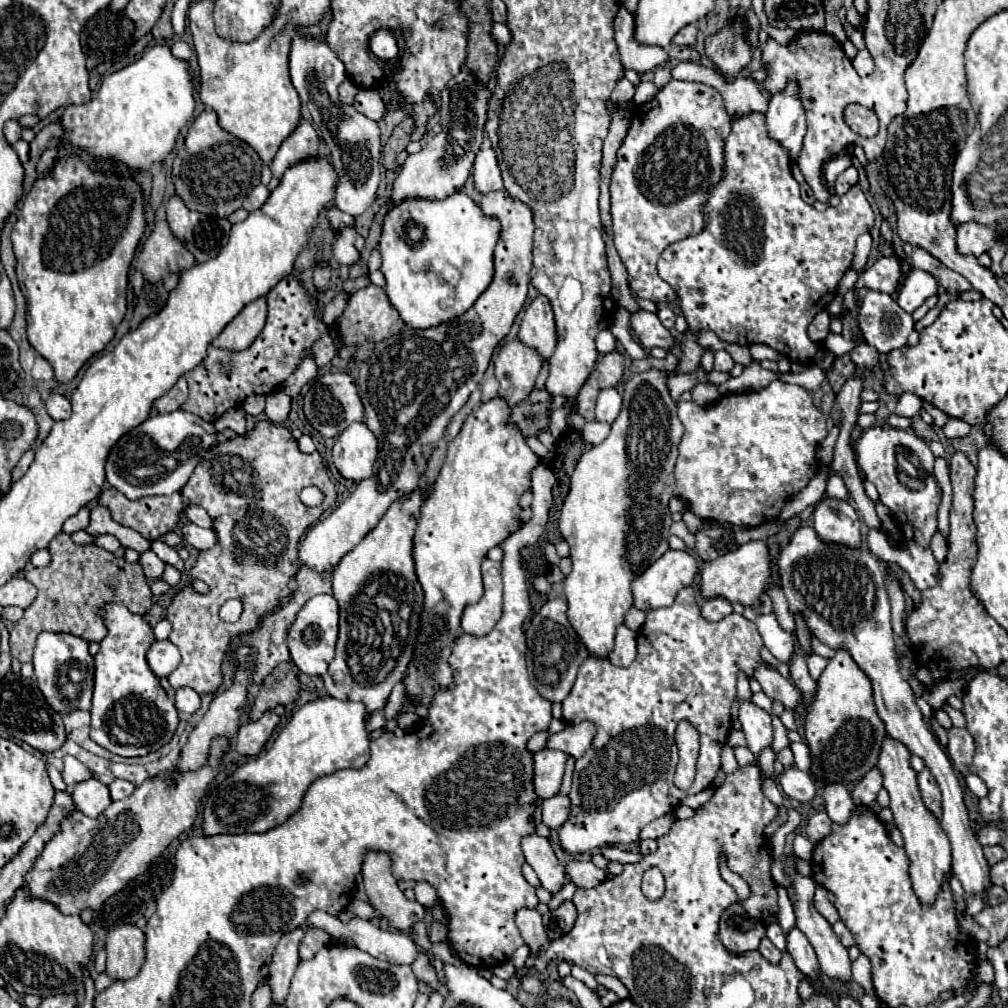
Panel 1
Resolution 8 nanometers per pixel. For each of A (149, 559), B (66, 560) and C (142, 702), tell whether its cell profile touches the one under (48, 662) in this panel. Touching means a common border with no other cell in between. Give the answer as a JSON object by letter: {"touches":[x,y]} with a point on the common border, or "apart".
{"A":"apart","B":{"touches":[56,632]},"C":{"touches":[93,683]}}

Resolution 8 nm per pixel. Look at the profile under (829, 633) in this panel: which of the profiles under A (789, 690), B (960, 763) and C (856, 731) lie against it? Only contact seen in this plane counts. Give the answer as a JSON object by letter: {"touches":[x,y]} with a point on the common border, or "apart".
{"A":"apart","B":{"touches":[950,760]},"C":{"touches":[870,686]}}

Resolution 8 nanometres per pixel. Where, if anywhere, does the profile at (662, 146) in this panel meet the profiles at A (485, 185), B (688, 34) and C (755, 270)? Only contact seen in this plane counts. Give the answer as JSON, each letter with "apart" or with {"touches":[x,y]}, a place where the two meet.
{"A":"apart","B":"apart","C":{"touches":[702,215]}}

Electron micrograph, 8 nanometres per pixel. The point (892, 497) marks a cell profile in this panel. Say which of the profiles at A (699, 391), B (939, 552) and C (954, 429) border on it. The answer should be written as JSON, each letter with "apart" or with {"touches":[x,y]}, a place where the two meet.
{"A":"apart","B":{"touches":[931,547]},"C":"apart"}

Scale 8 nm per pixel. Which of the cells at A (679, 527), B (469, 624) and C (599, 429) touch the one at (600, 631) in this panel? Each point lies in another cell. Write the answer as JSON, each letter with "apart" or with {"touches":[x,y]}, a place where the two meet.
{"A":{"touches":[669,529]},"B":"apart","C":{"touches":[604,438]}}

